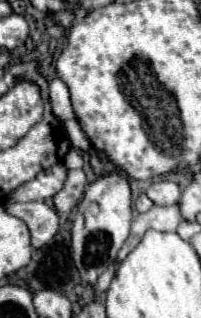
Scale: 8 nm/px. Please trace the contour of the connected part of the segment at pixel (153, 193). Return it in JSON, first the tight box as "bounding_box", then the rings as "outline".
{"bounding_box":[147,180,181,206],"outline":[[[155,180],[147,188],[147,196],[157,204],[157,206],[171,206],[177,204],[181,198],[181,188],[171,182],[171,180]]]}

